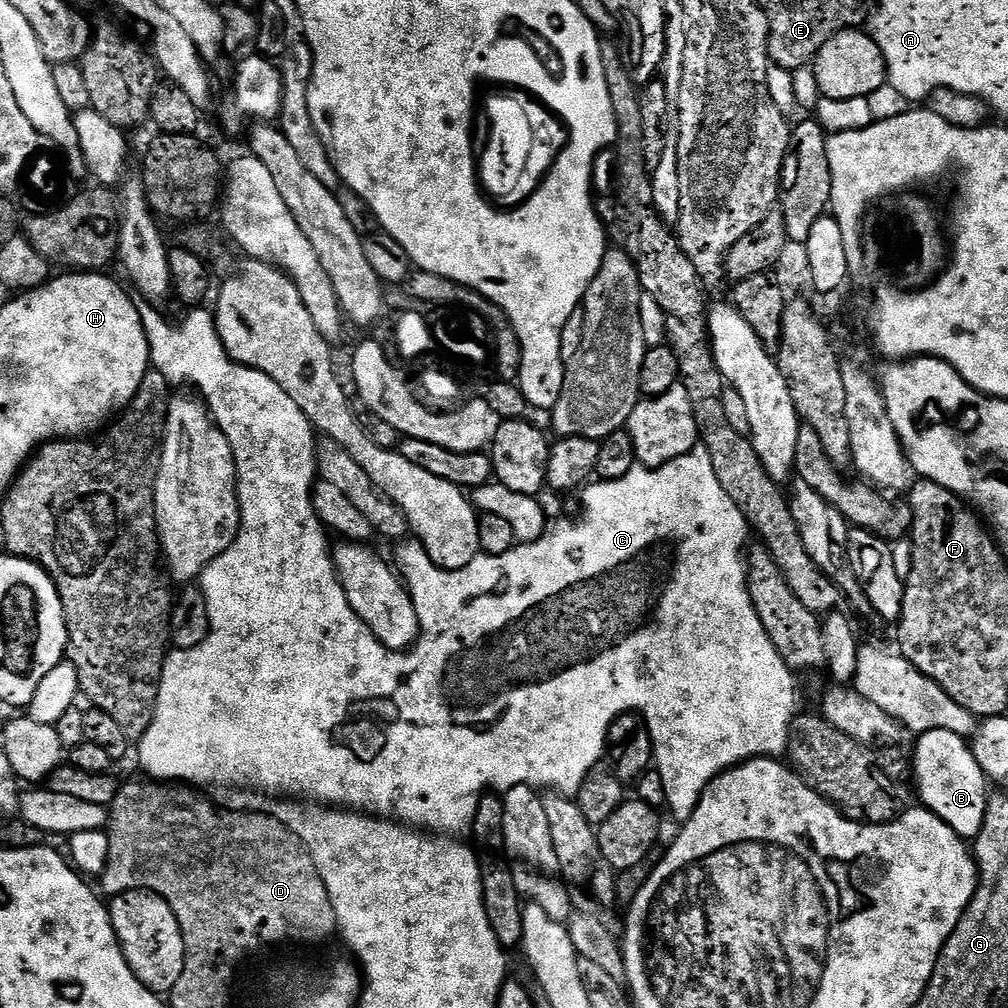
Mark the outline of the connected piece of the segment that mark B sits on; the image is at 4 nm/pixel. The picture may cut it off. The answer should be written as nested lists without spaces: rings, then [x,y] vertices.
[[[950,730],[922,732],[917,740],[920,741],[916,744],[916,753],[911,753],[910,767],[919,803],[942,818],[959,836],[975,838],[984,825],[990,789],[969,741],[958,734],[950,734]]]

